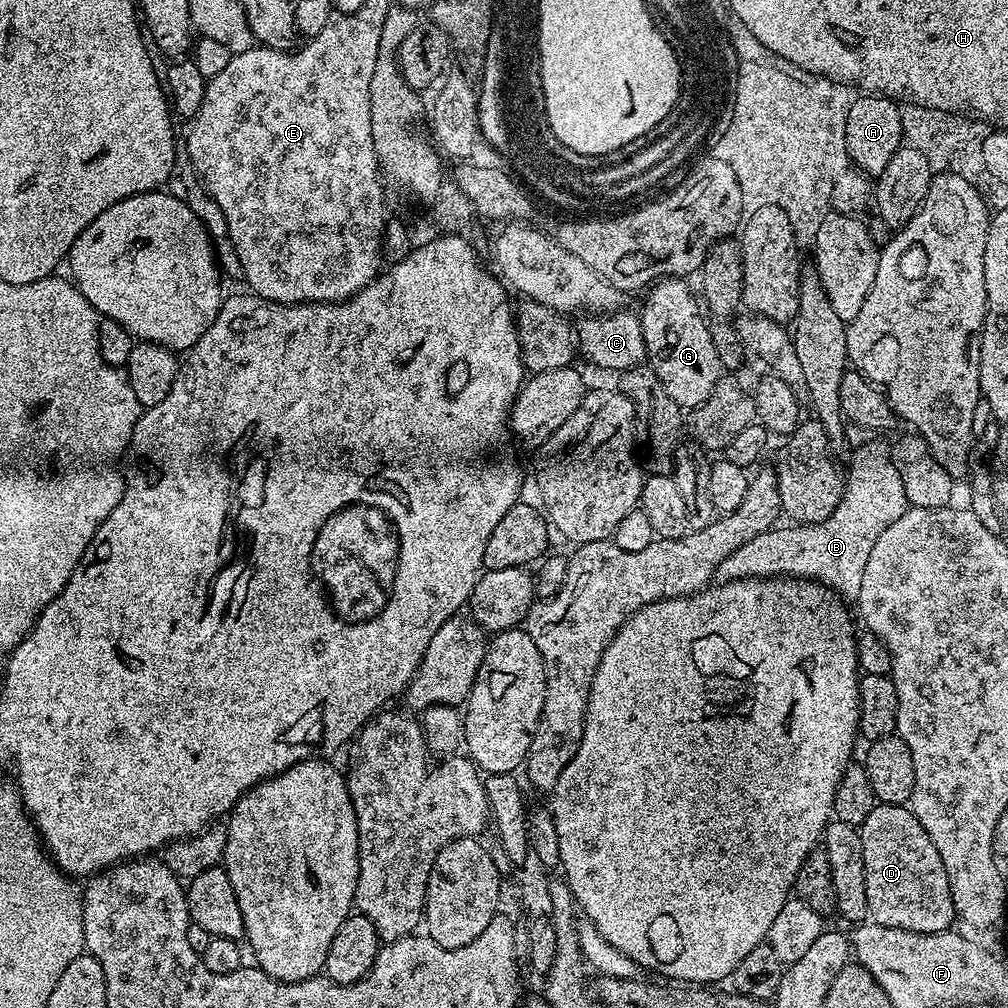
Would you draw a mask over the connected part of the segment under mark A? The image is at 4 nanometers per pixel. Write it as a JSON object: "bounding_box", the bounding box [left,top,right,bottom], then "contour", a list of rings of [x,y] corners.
{"bounding_box":[844,86,912,176],"contour":[[[873,86],[869,92],[856,91],[856,100],[848,104],[848,112],[844,112],[848,159],[865,176],[880,176],[903,141],[905,147],[912,148],[912,136],[905,140],[908,124],[904,124],[904,112],[908,112],[908,100],[889,98],[889,87],[886,86],[881,89],[880,86]]]}

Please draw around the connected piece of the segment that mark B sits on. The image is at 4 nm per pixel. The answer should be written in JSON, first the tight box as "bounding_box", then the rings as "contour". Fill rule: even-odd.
{"bounding_box":[715,440,910,601],"contour":[[[868,440],[856,453],[851,453],[851,458],[843,477],[844,493],[826,522],[788,526],[792,528],[776,526],[758,534],[721,562],[715,579],[722,584],[751,576],[782,575],[816,580],[840,593],[845,601],[855,601],[858,590],[862,590],[862,570],[866,570],[874,542],[878,542],[886,526],[902,518],[910,505],[906,490],[902,490],[902,478],[892,461],[889,441]]]}

